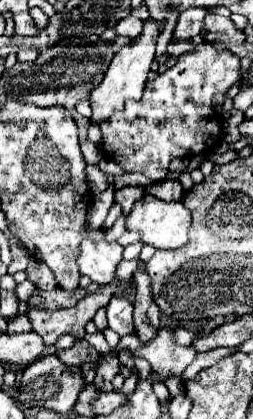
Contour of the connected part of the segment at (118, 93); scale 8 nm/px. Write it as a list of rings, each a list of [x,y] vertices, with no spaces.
[[[148,18],[144,22],[142,34],[136,36],[132,40],[132,44],[124,46],[112,58],[112,64],[110,64],[108,72],[104,74],[102,84],[90,92],[90,100],[92,100],[92,124],[100,124],[112,112],[124,110],[126,100],[140,100],[142,98],[142,92],[144,92],[144,86],[146,86],[146,80],[148,80],[148,72],[150,72],[150,66],[154,62],[154,50],[156,50],[156,38],[158,38],[158,34],[160,34],[158,22],[154,18]]]

